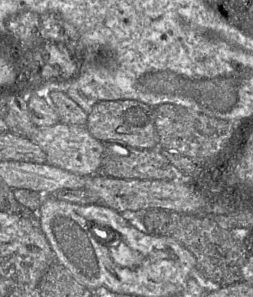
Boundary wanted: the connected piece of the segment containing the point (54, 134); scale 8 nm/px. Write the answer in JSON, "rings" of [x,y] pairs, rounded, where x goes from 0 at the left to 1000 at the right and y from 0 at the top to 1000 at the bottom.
{"rings":[[[225,414],[209,424],[146,428],[119,471],[162,495],[186,522],[186,549],[269,579],[352,596],[395,579],[411,481],[372,465],[340,424]]]}

